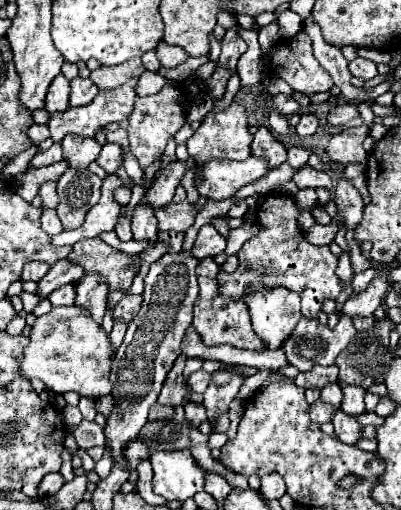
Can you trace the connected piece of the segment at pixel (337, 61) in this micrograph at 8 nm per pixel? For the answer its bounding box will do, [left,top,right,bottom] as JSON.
[304,16,382,102]

